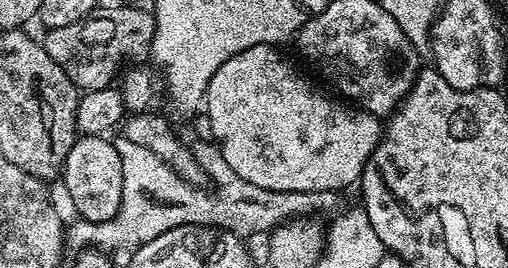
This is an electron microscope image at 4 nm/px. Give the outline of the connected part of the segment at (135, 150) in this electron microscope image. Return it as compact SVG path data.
M122 137L114 140L117 153L121 157L121 169L123 170L123 192L120 197L119 212L111 220L104 223L77 222L75 228L70 228L69 239L79 245L98 245L103 249L112 249L118 243L131 243L138 245L153 241L153 237L161 237L161 233L169 233L169 229L180 227L186 223L196 223L202 227L220 227L223 231L231 231L234 235L248 237L247 235L266 234L287 220L295 218L315 217L317 213L334 212L339 206L340 194L329 190L311 191L275 191L263 189L259 185L249 185L245 177L237 177L233 173L233 165L225 161L223 151L214 142L208 141L197 147L197 158L203 166L204 172L215 182L215 192L201 191L200 186L187 183L173 170L157 153L149 153L149 149L142 145L133 145L133 141Z

